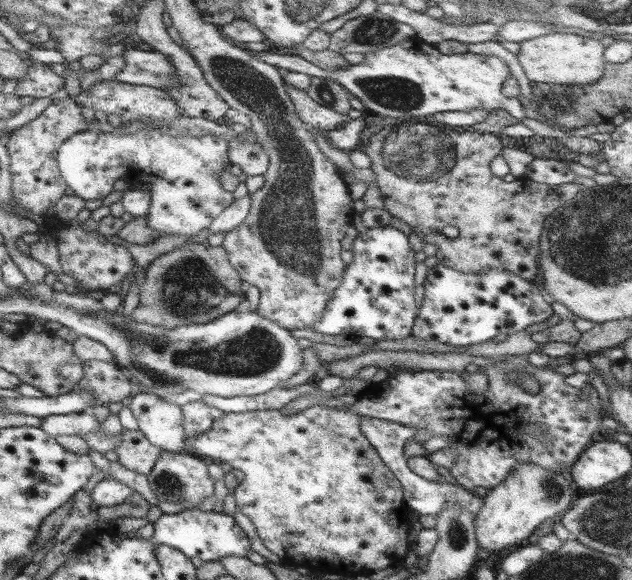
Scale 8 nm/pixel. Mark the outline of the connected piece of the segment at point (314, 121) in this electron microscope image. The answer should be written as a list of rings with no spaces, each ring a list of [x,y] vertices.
[[[285,84],[286,94],[294,107],[295,115],[309,128],[317,128],[331,131],[335,128],[345,126],[350,118],[345,114],[338,114],[325,106],[316,104],[307,96],[306,90],[297,90],[293,86]]]

